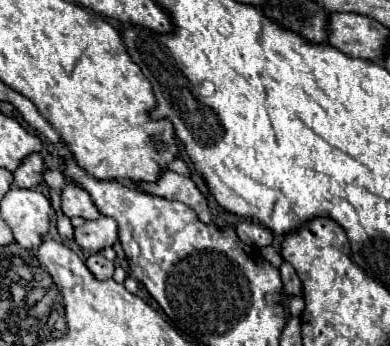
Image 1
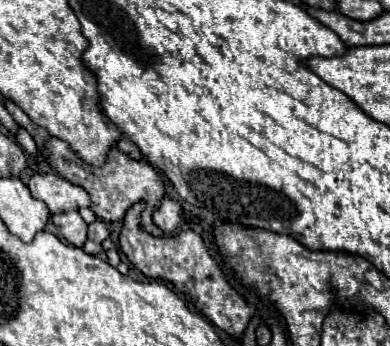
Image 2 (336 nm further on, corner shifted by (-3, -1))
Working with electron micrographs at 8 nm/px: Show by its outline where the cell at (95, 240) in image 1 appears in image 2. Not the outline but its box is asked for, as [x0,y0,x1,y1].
[52,211,88,247]

